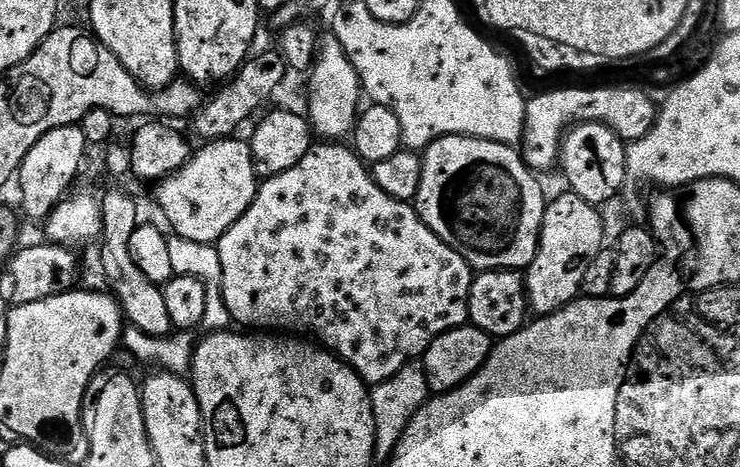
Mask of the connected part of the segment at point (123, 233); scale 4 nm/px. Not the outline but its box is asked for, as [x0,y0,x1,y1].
[100,188,173,336]

